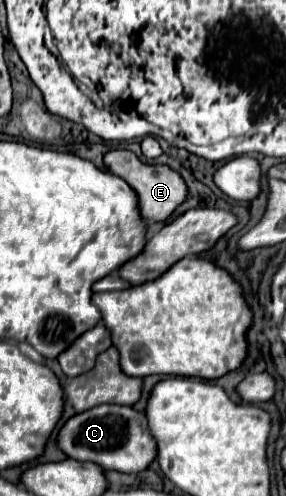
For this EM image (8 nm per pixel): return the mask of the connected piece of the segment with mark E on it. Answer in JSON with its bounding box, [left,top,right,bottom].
[104,149,188,221]

